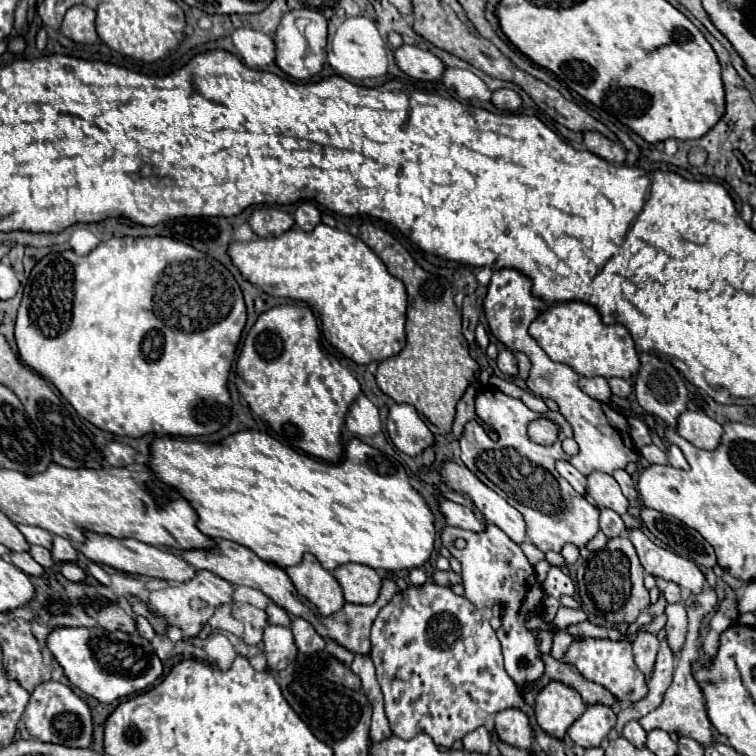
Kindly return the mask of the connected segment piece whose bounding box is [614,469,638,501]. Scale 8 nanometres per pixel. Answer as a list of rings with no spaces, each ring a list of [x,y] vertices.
[[[616,469],[616,471],[614,471],[614,479],[618,481],[618,485],[620,485],[620,489],[622,489],[622,493],[624,493],[626,499],[630,499],[630,501],[636,501],[636,499],[638,499],[636,485],[634,485],[632,477],[630,477],[624,469]]]

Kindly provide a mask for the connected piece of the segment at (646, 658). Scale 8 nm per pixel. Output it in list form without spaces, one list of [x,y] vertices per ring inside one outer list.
[[[638,633],[636,641],[632,643],[632,653],[634,653],[634,663],[648,677],[652,673],[652,669],[654,669],[656,653],[658,653],[658,639],[656,639],[656,635],[652,635],[652,633]]]

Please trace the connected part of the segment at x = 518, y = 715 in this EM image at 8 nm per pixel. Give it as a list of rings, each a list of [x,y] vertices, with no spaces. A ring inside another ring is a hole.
[[[506,709],[496,715],[494,731],[502,743],[518,749],[528,749],[534,743],[534,731],[528,717],[520,709]]]

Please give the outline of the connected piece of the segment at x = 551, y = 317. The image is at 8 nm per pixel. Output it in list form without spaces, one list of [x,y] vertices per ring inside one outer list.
[[[572,301],[564,305],[552,305],[550,311],[546,309],[530,325],[530,335],[540,343],[552,361],[570,365],[582,377],[630,379],[640,369],[640,359],[628,329],[624,325],[604,325],[598,311],[588,303]]]

